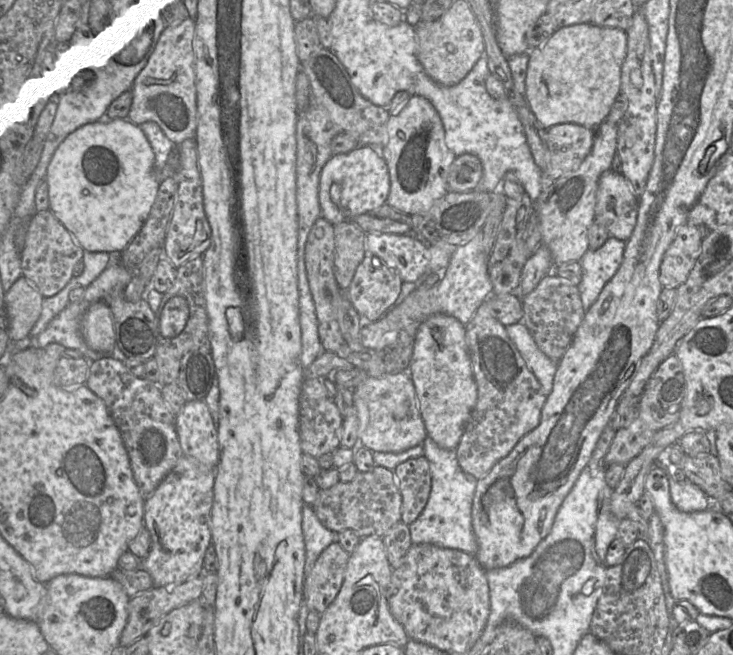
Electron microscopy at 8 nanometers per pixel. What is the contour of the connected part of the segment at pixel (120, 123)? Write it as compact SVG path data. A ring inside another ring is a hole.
M103 114L99 120L80 126L64 138L51 157L47 167L45 181L48 185L49 210L71 233L75 241L82 249L84 249L84 251L121 253L137 235L146 221L158 192L160 178L158 177L158 172L155 168L154 151L140 127L131 122L128 118L111 119L107 115Z

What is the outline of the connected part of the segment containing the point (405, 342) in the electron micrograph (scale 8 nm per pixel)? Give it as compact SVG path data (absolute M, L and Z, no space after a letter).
M400 331L394 342L376 349L377 356L384 364L385 373L407 371L413 353L413 345L414 337L405 331Z

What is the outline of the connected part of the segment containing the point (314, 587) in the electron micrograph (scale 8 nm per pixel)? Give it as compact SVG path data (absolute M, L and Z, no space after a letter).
M338 542L331 543L317 558L304 583L305 605L322 614L337 597L350 554Z

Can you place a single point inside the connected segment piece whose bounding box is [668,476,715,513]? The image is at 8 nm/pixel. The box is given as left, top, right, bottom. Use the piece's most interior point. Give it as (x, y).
(688, 497)

